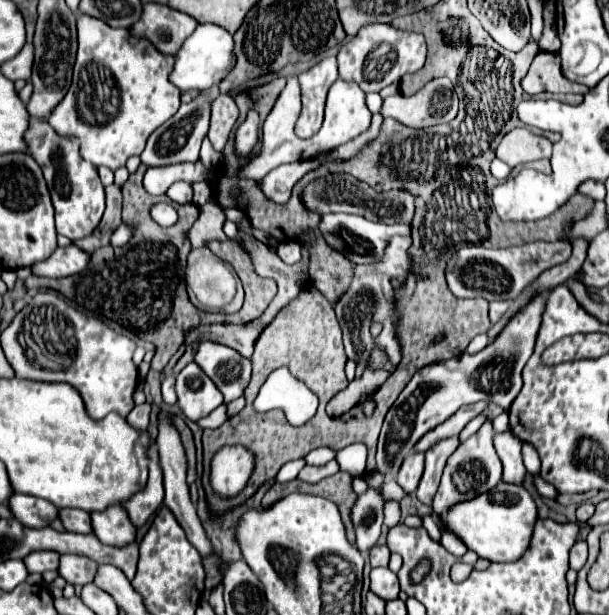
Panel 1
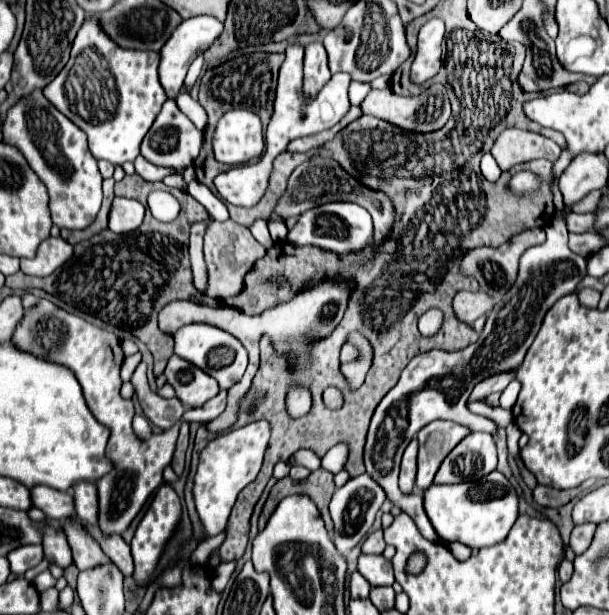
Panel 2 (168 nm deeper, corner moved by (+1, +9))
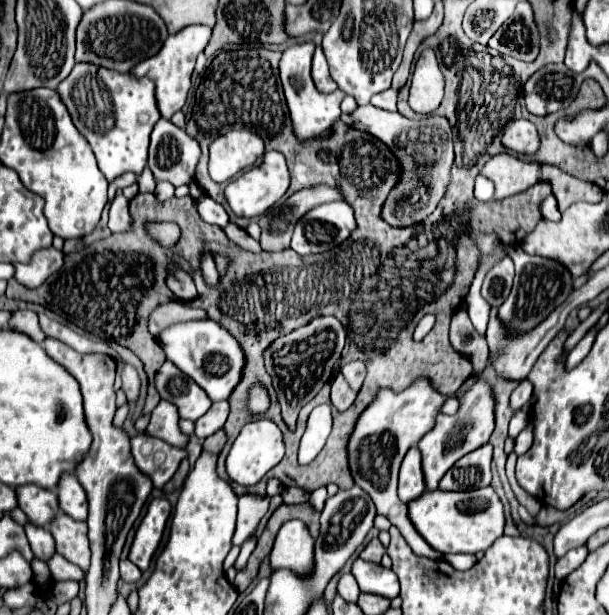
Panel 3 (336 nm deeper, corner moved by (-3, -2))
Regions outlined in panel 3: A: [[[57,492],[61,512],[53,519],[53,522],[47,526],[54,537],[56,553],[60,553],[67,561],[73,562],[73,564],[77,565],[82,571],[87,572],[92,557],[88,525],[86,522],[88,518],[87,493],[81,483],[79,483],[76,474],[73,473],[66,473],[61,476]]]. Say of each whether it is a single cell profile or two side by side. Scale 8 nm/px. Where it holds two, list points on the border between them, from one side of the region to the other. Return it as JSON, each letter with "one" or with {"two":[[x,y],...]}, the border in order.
{"A":{"two":[[61,512],[65,512],[76,520],[85,522]]}}

